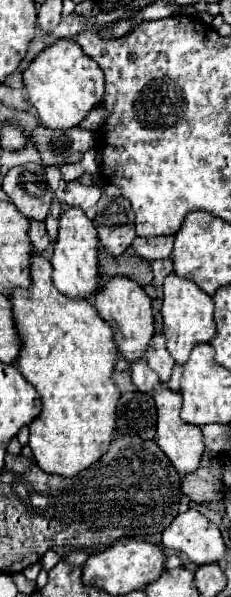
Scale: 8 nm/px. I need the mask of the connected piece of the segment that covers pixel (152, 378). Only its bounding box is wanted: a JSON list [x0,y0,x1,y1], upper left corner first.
[130,359,160,393]

